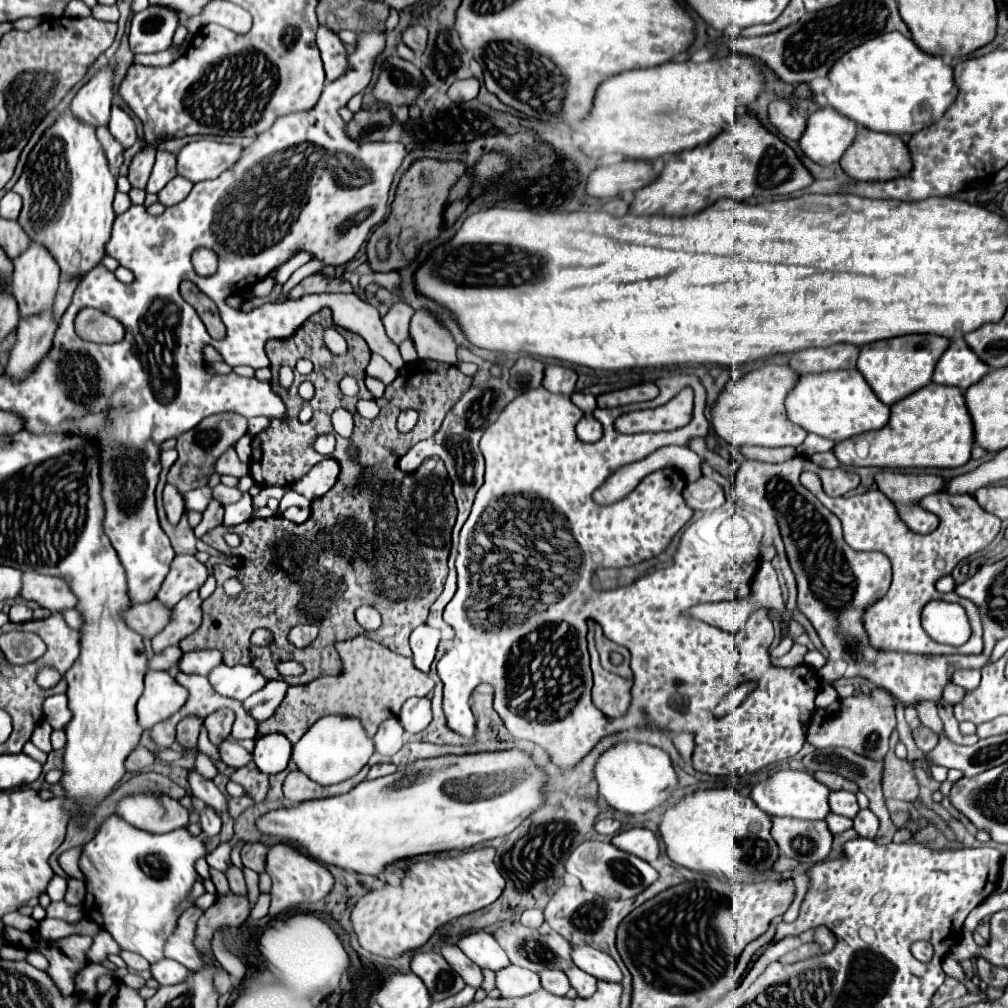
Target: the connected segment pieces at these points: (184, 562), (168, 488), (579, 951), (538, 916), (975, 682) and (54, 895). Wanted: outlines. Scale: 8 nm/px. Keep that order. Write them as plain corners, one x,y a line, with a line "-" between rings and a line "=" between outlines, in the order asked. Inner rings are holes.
177,555
171,563
171,571
165,577
157,599
167,607
173,609
179,599
195,589
201,589
201,585
207,581
209,573
203,563
199,563
193,555
=
171,483
165,485
163,503
165,503
165,511
167,511
169,523
177,523
181,519
181,515
185,513
185,499
183,499
181,491
175,485
171,485
=
575,947
573,961
579,969
583,969
585,973
593,975
599,981
609,981
609,983
623,981
623,973
621,973
619,965
605,951
599,951
593,947
=
529,909
529,911
525,911
523,917
521,917
521,923
527,925
527,927
537,929
543,923
543,911
541,909
=
961,669
961,671
955,671
953,673
953,683
965,687
967,691
973,691
979,687
979,681
981,681
981,673
975,671
975,669
=
55,875
55,877
49,881
49,885
47,885
47,895
49,895
51,899
63,899
65,889
67,889
67,881
65,881
63,877

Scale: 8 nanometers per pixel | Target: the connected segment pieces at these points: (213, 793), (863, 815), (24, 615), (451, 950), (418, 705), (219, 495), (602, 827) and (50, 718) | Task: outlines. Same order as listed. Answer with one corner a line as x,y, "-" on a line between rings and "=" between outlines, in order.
189,769
189,775
187,775
187,781
189,781
189,787
191,787
191,793
199,799
203,799
209,807
217,809
217,811
227,811
227,801
223,797
223,793
215,787
215,783
207,777
203,777
201,773
197,773
195,769
=
861,809
861,813
853,819
853,829
861,835
861,837
867,837
867,839
873,839
877,835
877,829
879,829
879,823
877,823
877,817
869,811
869,809
=
15,603
9,611
9,621
13,623
25,623
25,621
31,621
31,609
23,603
=
445,945
441,949
441,955
447,959
447,963
463,977
463,981
475,989
483,985
483,971
479,965
475,965
457,945
=
427,697
409,699
399,713
399,721
409,735
423,731
431,723
431,701
=
219,483
217,487
213,487
213,499
217,499
221,505
235,503
235,501
239,501
239,497
241,497
241,491
239,489
227,487
223,483
=
607,817
607,819
597,821
595,831
597,831
597,833
601,833
601,835
609,835
609,837
613,837
613,835
617,835
617,833
621,831
621,827
623,827
623,823
621,823
621,821
=
51,695
43,701
43,715
45,721
53,729
63,729
71,719
71,711
67,707
67,695

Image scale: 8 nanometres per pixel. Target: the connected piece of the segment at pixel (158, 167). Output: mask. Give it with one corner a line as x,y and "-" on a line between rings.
157,151
157,161
153,165
149,183
147,183
147,193
159,193
173,177
177,175
175,171
175,155
167,151

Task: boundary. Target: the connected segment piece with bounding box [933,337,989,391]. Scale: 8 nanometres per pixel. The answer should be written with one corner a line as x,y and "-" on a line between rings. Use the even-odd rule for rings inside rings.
957,337
949,345
947,353
943,353
943,357
939,359
933,381
939,385
953,385
965,391
967,387
977,383
987,371
989,367
969,349
969,345
961,337

